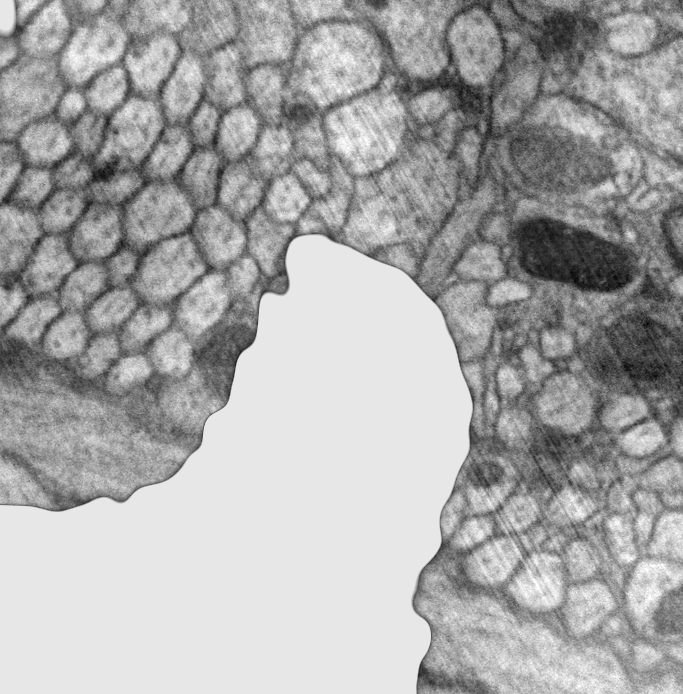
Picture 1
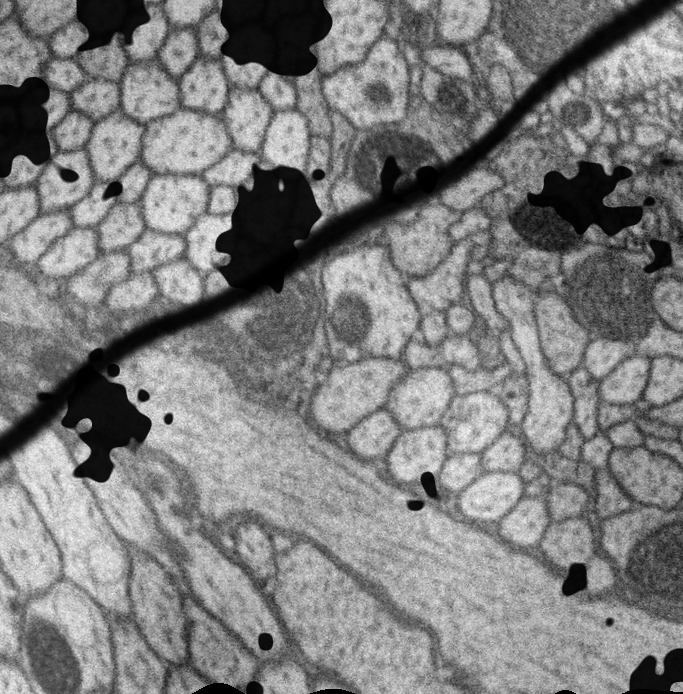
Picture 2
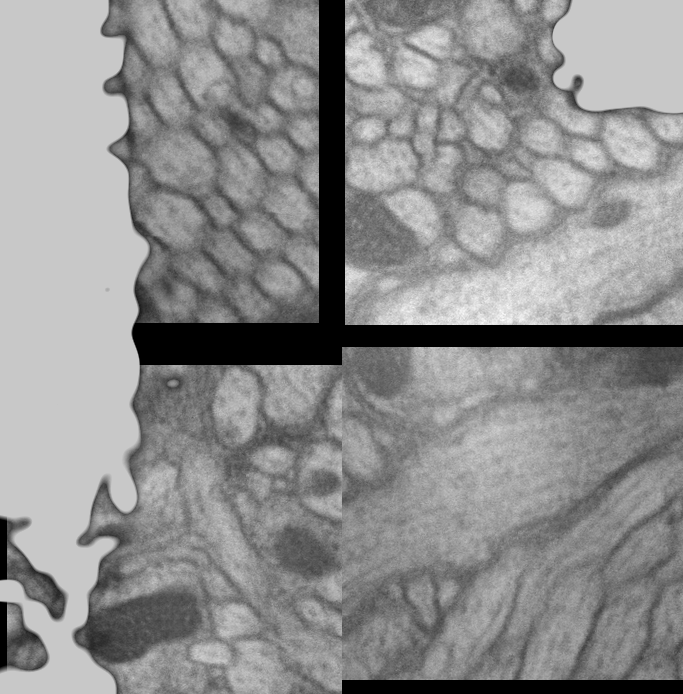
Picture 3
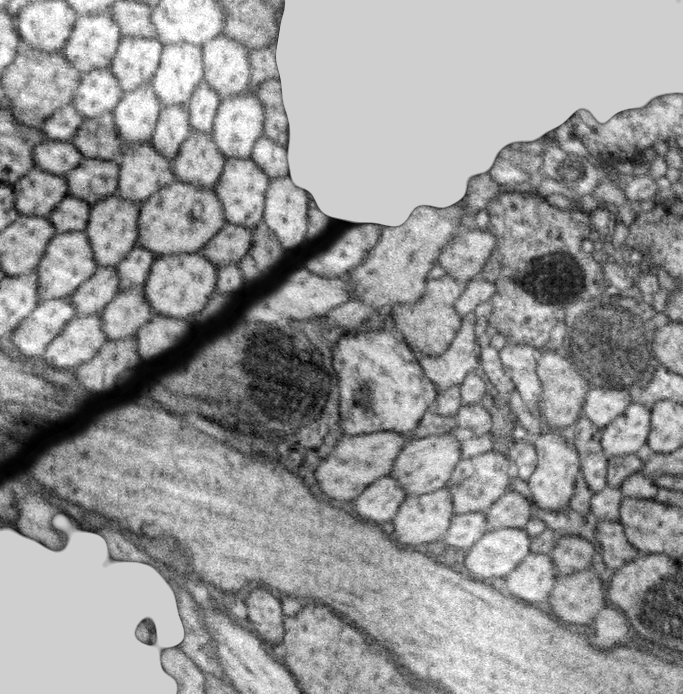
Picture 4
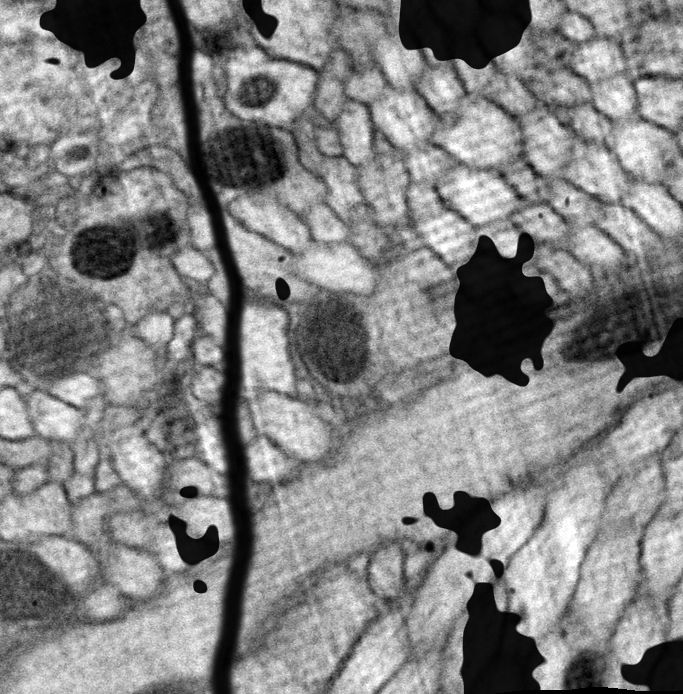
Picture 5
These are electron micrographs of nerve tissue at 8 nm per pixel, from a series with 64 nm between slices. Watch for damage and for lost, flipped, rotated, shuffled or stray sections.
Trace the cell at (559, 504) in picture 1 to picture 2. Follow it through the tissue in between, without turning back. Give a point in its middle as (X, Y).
(552, 407)

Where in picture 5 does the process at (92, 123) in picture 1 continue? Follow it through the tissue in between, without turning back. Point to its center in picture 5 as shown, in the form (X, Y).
(552, 52)

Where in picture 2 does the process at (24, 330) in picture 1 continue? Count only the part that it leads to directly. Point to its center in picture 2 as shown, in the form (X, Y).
(27, 247)

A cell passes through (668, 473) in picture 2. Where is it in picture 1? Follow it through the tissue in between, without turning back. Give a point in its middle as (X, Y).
(680, 536)

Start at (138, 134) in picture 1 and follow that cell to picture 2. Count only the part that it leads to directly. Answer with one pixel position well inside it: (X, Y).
(143, 37)

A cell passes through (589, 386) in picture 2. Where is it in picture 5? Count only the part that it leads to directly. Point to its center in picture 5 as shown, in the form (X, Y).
(84, 451)

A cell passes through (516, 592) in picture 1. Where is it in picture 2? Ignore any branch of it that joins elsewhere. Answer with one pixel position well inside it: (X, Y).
(525, 527)

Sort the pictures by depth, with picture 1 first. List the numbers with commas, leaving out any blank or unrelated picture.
1, 3, 5, 4, 2

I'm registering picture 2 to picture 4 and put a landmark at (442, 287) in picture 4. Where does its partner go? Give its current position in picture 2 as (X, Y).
(432, 216)

